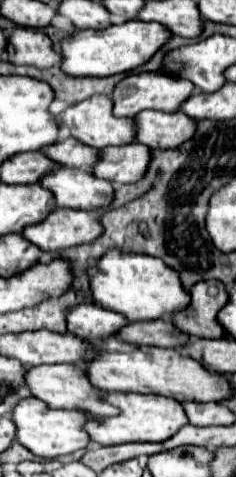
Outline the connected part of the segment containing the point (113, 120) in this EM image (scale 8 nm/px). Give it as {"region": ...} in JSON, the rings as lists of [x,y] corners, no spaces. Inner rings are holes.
{"region":[[[91,96],[79,104],[69,106],[61,114],[61,122],[69,126],[71,136],[81,140],[91,148],[105,148],[105,146],[121,146],[135,140],[135,120],[133,118],[117,118],[113,116],[113,104],[109,96]]]}

